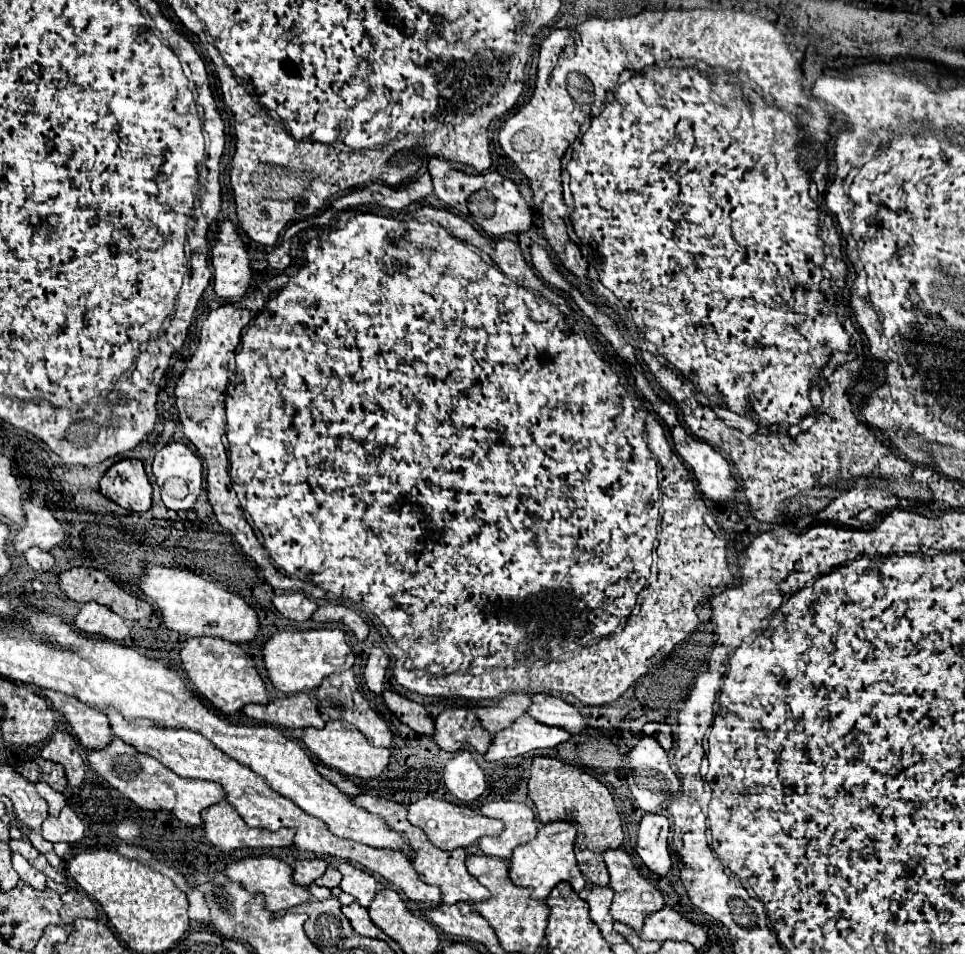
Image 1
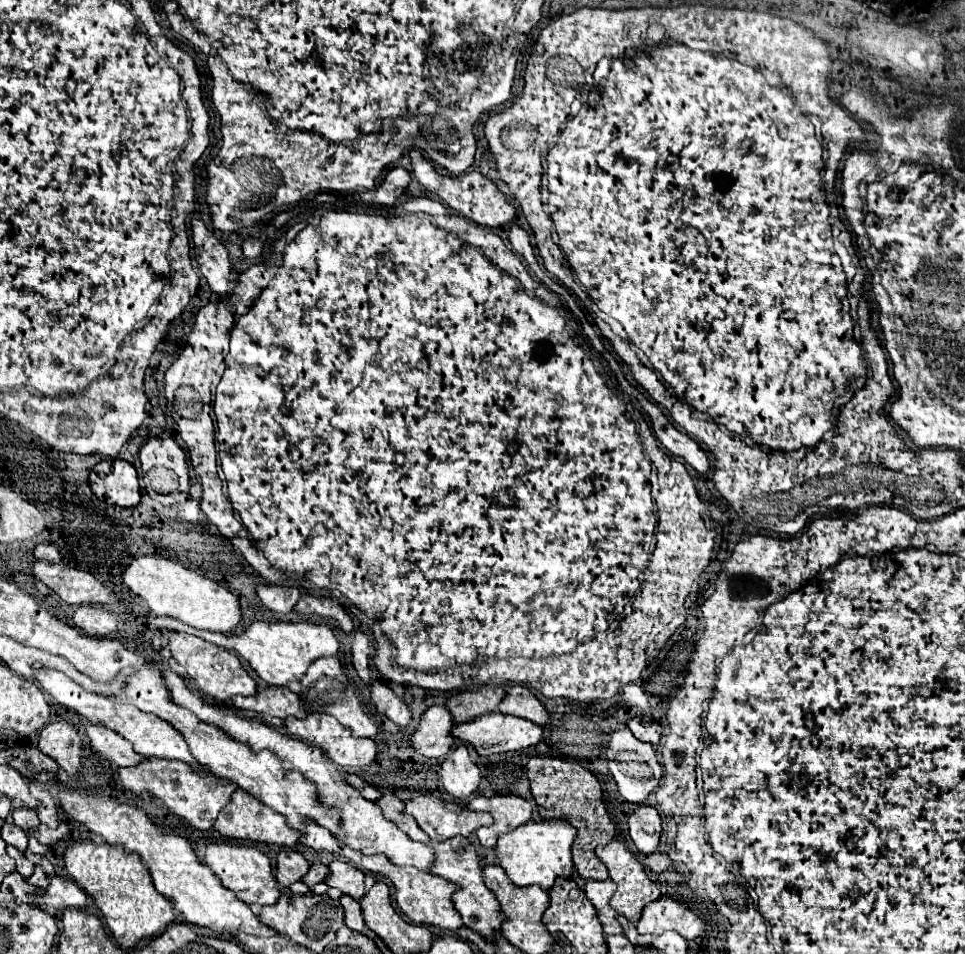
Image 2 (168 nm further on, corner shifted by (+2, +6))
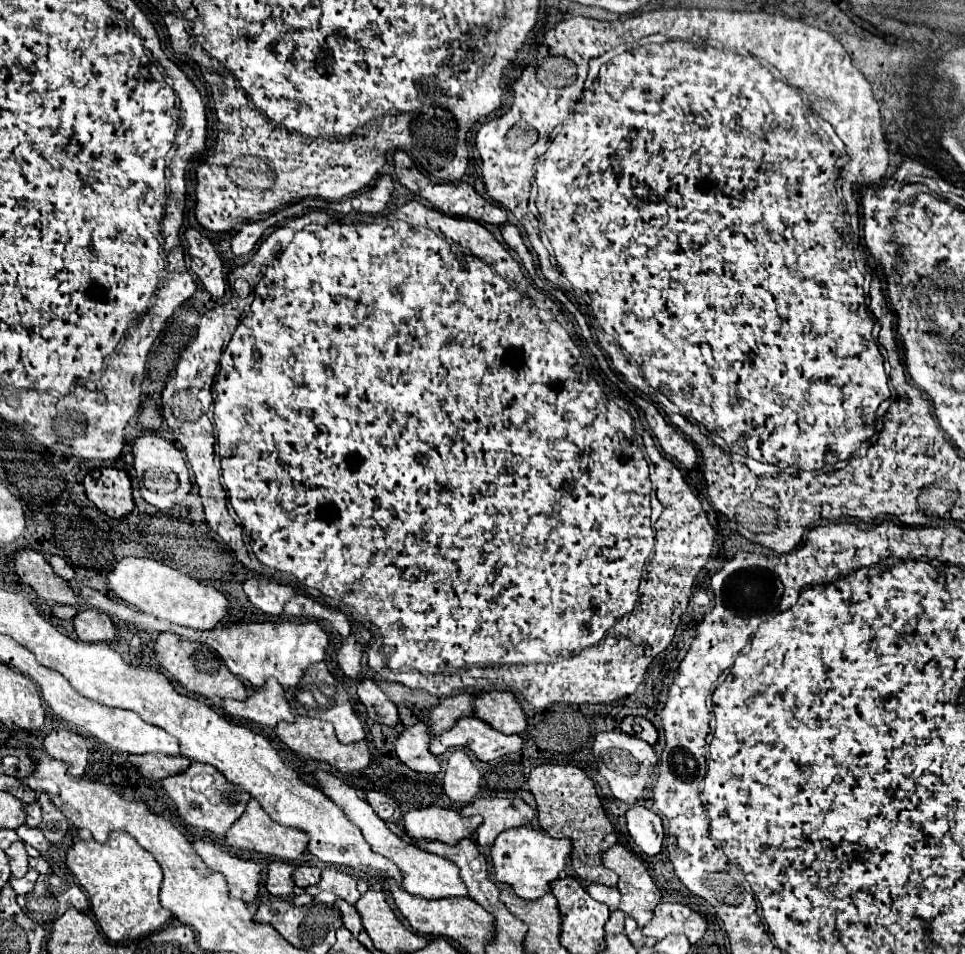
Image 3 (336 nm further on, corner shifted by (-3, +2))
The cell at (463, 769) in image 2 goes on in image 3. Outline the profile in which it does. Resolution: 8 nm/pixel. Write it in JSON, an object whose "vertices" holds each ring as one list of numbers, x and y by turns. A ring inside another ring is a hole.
{"vertices":[[459,749,453,751,443,777,443,789,447,797,463,805,471,803,475,795,481,791,479,781,481,781,481,773,475,769,469,755]]}

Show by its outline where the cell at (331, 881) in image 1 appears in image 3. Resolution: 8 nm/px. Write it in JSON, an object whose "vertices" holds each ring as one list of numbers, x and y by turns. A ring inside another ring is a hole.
{"vertices":[[303,865,303,867,297,867,295,869,295,883,297,883,297,887,301,887,301,889,305,889,305,887,309,887,309,885,315,885,315,883,319,883,319,879,321,879,321,869,319,867,311,867,311,865]]}

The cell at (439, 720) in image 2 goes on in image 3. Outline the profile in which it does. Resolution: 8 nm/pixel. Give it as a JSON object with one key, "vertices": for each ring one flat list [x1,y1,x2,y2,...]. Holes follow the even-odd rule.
{"vertices":[[419,721,417,725,405,729,395,741,397,757,417,773,439,773,441,763,429,751,433,735,427,731,427,721]]}

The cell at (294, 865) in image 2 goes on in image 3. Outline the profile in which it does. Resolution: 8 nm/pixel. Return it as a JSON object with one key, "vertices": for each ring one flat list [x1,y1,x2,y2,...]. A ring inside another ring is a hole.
{"vertices":[[273,861,267,869,267,891,277,897,291,897,295,889,293,881,295,867,287,861]]}

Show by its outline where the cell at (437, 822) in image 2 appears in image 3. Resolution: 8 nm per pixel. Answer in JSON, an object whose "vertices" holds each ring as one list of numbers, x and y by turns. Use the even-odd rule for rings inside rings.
{"vertices":[[423,807,409,811,405,817,407,835,417,839,439,839,447,845,459,843,459,839,473,837,483,823,481,815,463,817,453,809,443,807]]}

